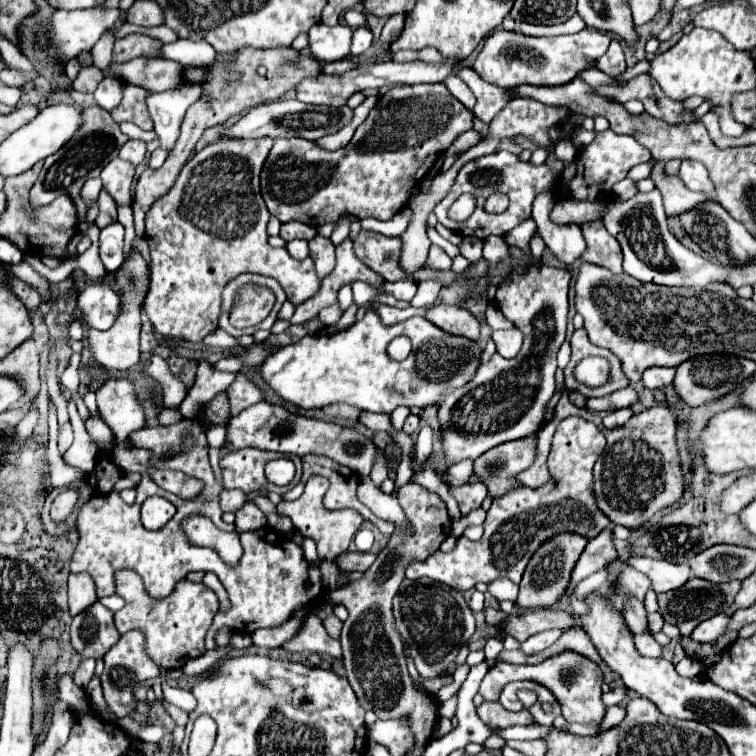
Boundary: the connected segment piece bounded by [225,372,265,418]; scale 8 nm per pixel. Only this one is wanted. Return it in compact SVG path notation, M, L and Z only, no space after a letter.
M237 372L235 382L225 390L225 394L227 394L229 406L231 406L229 418L233 418L233 416L237 416L241 410L245 410L245 408L249 408L249 406L265 400L263 392L261 392L243 372Z

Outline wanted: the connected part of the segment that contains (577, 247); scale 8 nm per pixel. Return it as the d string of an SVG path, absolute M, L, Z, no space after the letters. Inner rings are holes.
M543 192L537 196L533 204L533 218L537 222L537 232L545 240L551 254L555 254L565 264L573 264L587 248L585 238L581 234L581 226L567 224L557 226L549 220L545 214L545 208L549 208L549 202L555 202L555 197L550 192ZM547 202L547 204L545 204Z

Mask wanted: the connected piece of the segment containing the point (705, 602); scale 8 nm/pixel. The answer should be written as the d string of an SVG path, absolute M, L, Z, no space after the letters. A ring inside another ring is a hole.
M691 578L687 582L687 586L683 586L683 588L659 594L659 612L663 614L665 622L671 622L681 630L681 636L689 636L703 620L729 610L733 606L739 590L741 590L739 580L731 580L725 584L713 584L713 582L707 582L701 578Z

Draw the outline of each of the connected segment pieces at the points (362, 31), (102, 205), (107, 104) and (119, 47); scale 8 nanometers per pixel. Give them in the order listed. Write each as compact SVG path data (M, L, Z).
M365 26L357 28L353 32L353 44L351 44L351 56L361 56L365 50L369 50L369 46L373 44L373 32Z
M101 190L97 206L99 206L99 216L97 216L95 224L99 228L105 228L105 226L109 226L109 224L113 224L117 220L117 204L115 204L113 196L107 190Z
M103 78L95 90L95 100L97 104L111 112L113 108L119 106L121 98L123 98L123 86L125 82L119 82L119 80L111 80L111 78Z
M131 34L115 42L113 62L129 62L137 56L155 56L155 50L161 48L161 42L143 34Z

